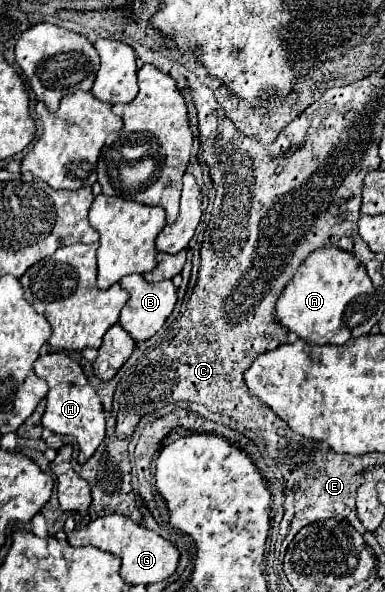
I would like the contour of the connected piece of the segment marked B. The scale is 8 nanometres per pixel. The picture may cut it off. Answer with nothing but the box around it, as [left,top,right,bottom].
[119,274,177,342]

